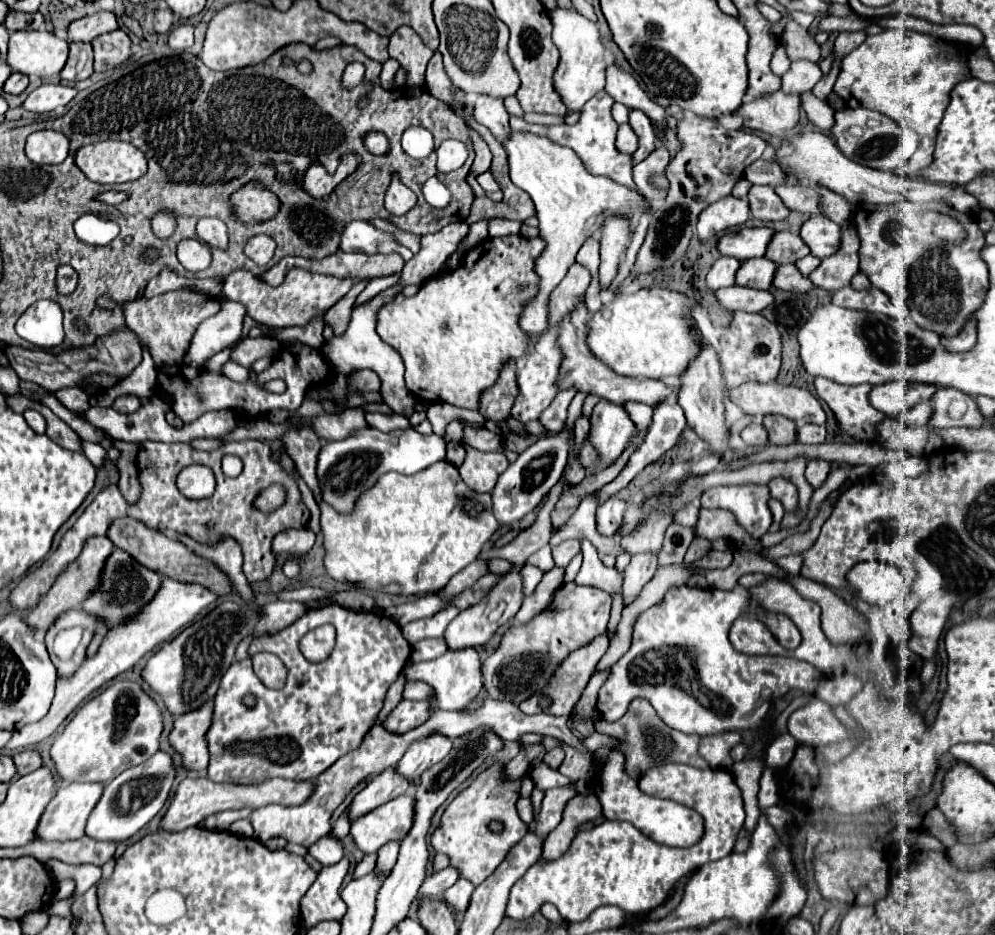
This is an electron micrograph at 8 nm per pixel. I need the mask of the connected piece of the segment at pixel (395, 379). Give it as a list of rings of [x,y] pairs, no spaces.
[[[392,287],[392,289],[386,289],[382,291],[380,295],[376,295],[372,301],[366,301],[364,305],[356,307],[352,311],[352,319],[348,323],[348,329],[342,333],[342,335],[334,335],[332,339],[328,339],[324,345],[322,345],[322,355],[326,359],[326,363],[336,369],[338,373],[344,373],[344,375],[350,375],[352,371],[356,369],[372,369],[380,381],[382,381],[382,387],[380,387],[380,395],[382,395],[382,401],[394,411],[394,413],[404,413],[406,417],[410,417],[414,411],[412,411],[412,405],[414,405],[414,397],[408,395],[406,391],[406,385],[404,385],[404,363],[398,355],[398,351],[394,351],[394,347],[390,347],[386,341],[380,339],[380,335],[376,333],[376,325],[374,325],[374,311],[386,303],[386,299],[390,299],[390,295],[396,295],[400,293],[400,287]]]

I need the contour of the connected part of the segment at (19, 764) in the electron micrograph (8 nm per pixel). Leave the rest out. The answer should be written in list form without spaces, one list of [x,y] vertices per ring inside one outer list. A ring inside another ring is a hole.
[[[28,749],[28,751],[22,751],[22,753],[16,753],[12,759],[14,759],[14,763],[16,763],[16,771],[18,771],[20,777],[26,775],[26,773],[36,771],[36,769],[42,765],[40,753],[34,751],[34,749]]]

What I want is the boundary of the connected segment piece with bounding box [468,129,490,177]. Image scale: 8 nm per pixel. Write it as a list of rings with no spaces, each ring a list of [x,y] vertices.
[[[468,129],[470,131],[470,137],[474,141],[474,151],[476,151],[476,159],[474,159],[474,165],[470,169],[470,175],[478,177],[482,173],[486,173],[490,169],[490,149],[486,147],[486,143],[476,135],[476,131]]]

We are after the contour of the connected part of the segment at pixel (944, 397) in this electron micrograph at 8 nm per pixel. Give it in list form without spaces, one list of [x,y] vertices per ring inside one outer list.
[[[938,389],[932,399],[934,415],[928,423],[932,429],[944,427],[978,427],[978,407],[976,403],[960,391]]]

